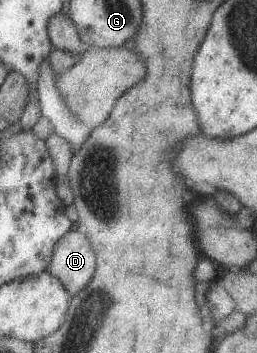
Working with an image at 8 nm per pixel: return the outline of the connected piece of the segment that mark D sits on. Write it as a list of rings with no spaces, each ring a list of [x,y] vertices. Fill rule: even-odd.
[[[77,225],[57,242],[48,270],[66,285],[73,297],[91,283],[97,268],[96,249]]]

